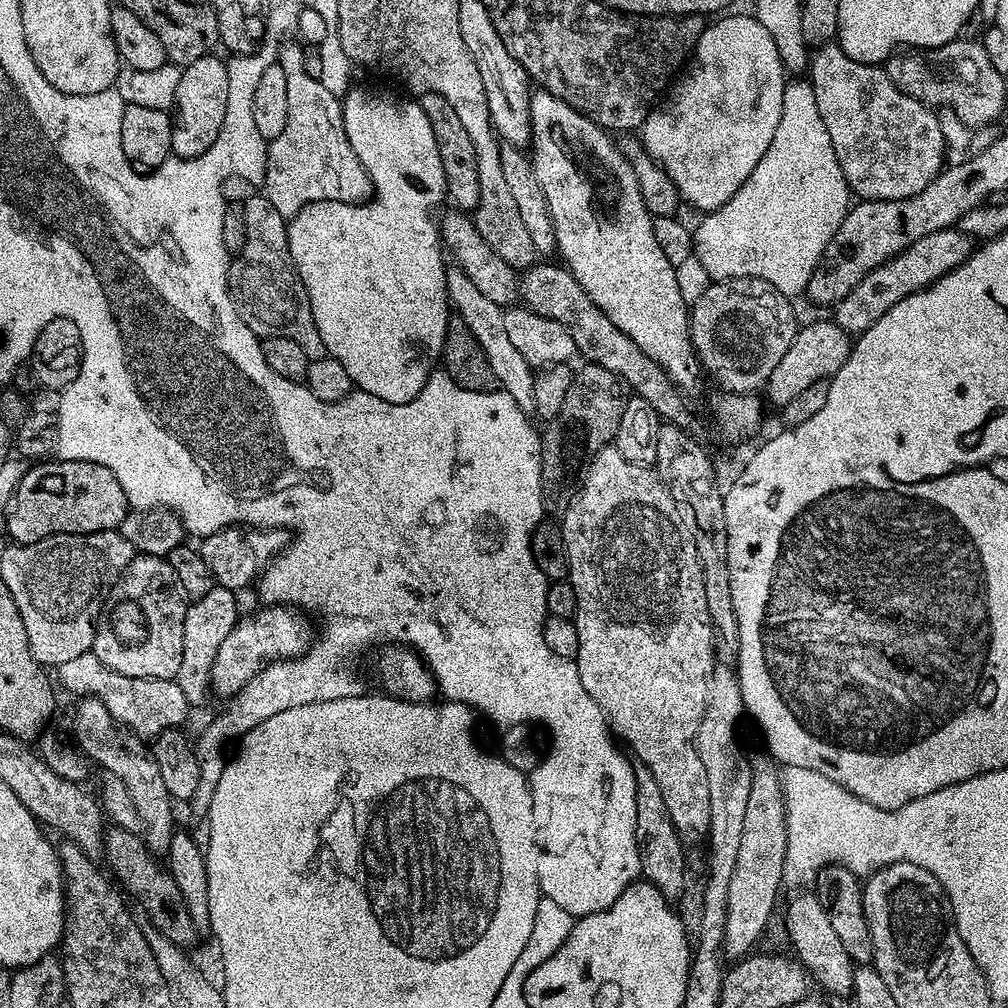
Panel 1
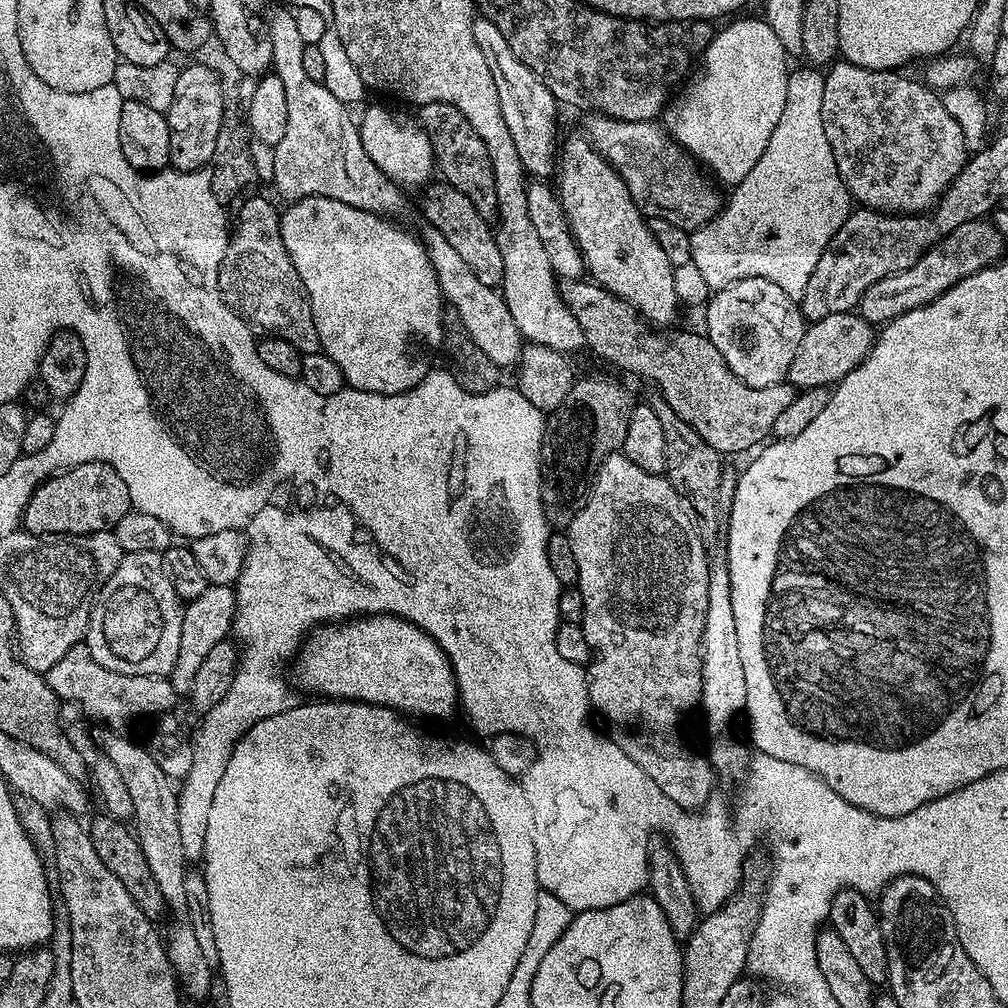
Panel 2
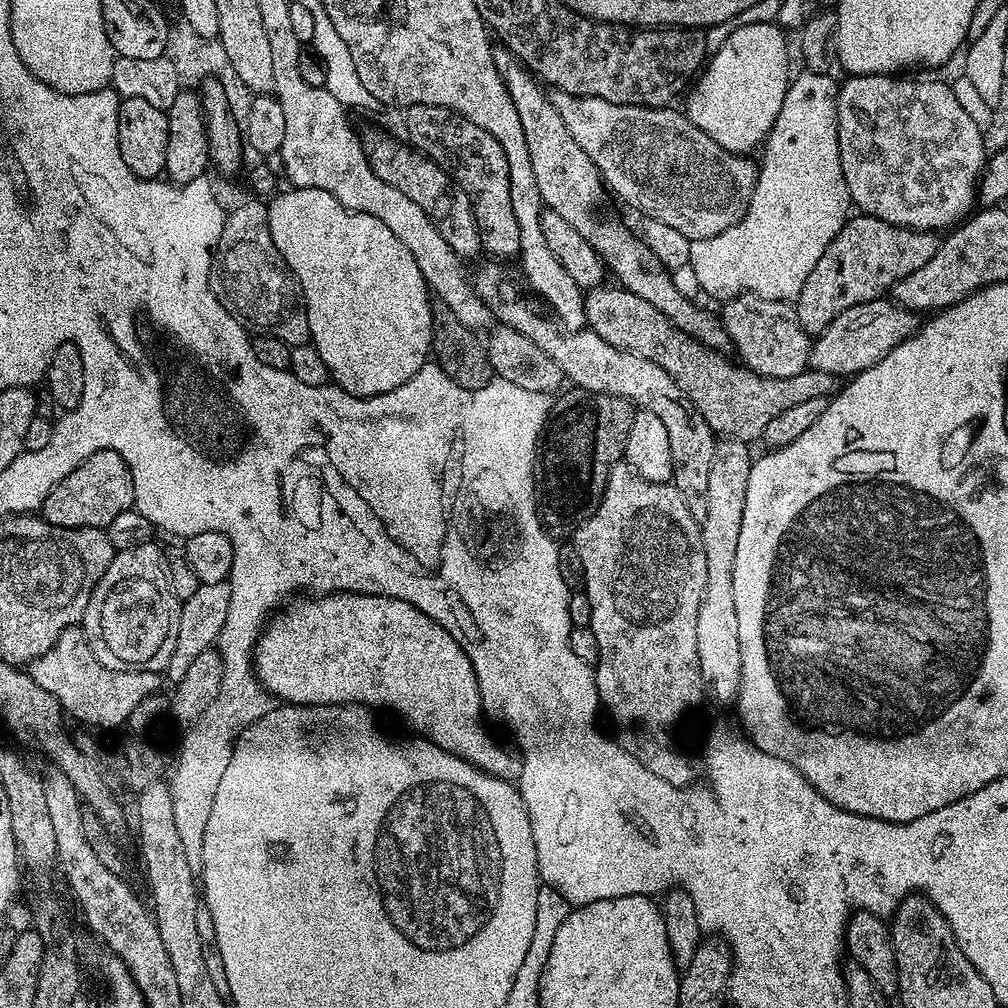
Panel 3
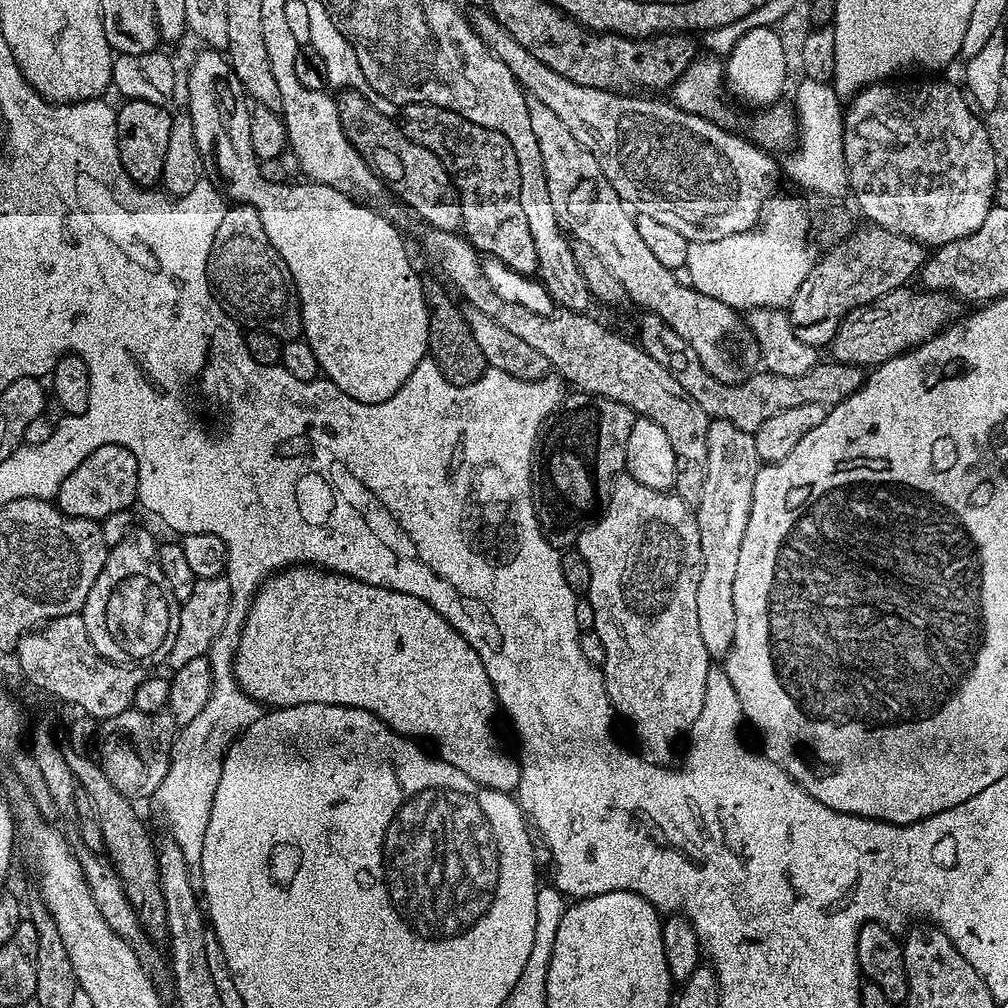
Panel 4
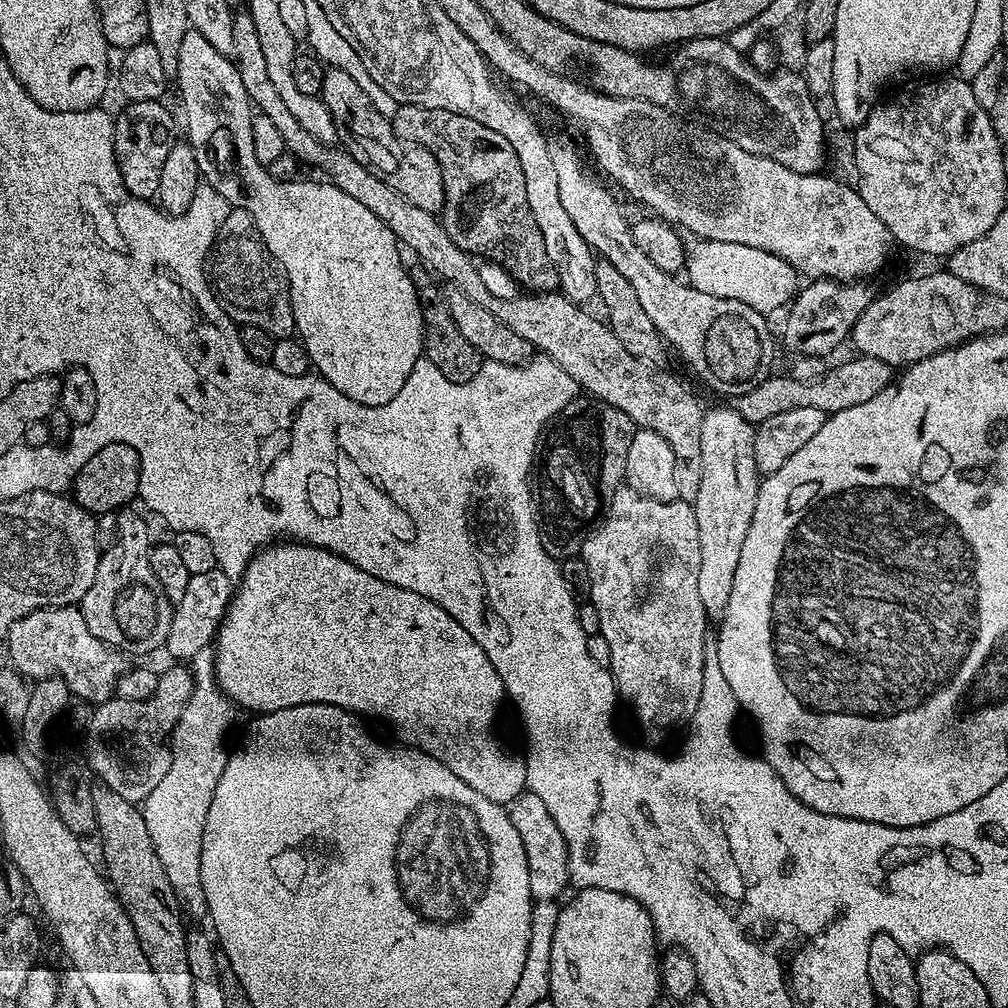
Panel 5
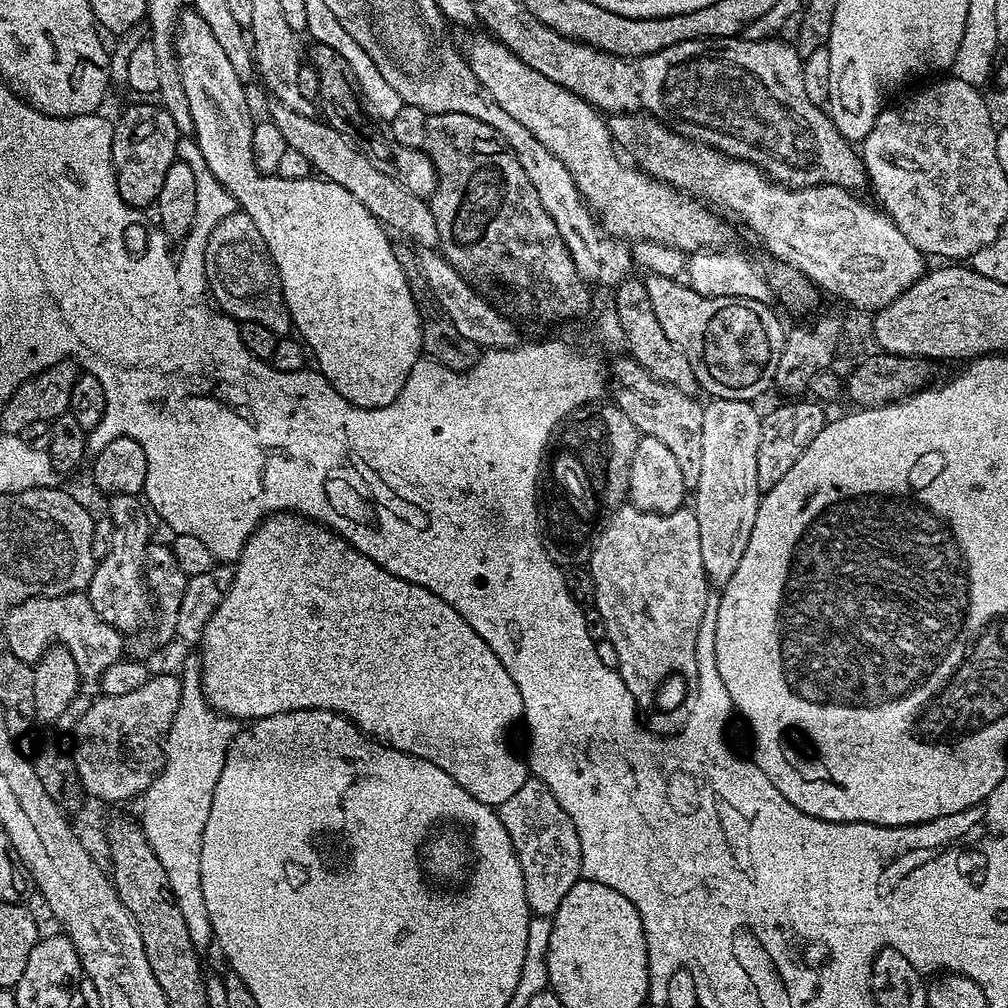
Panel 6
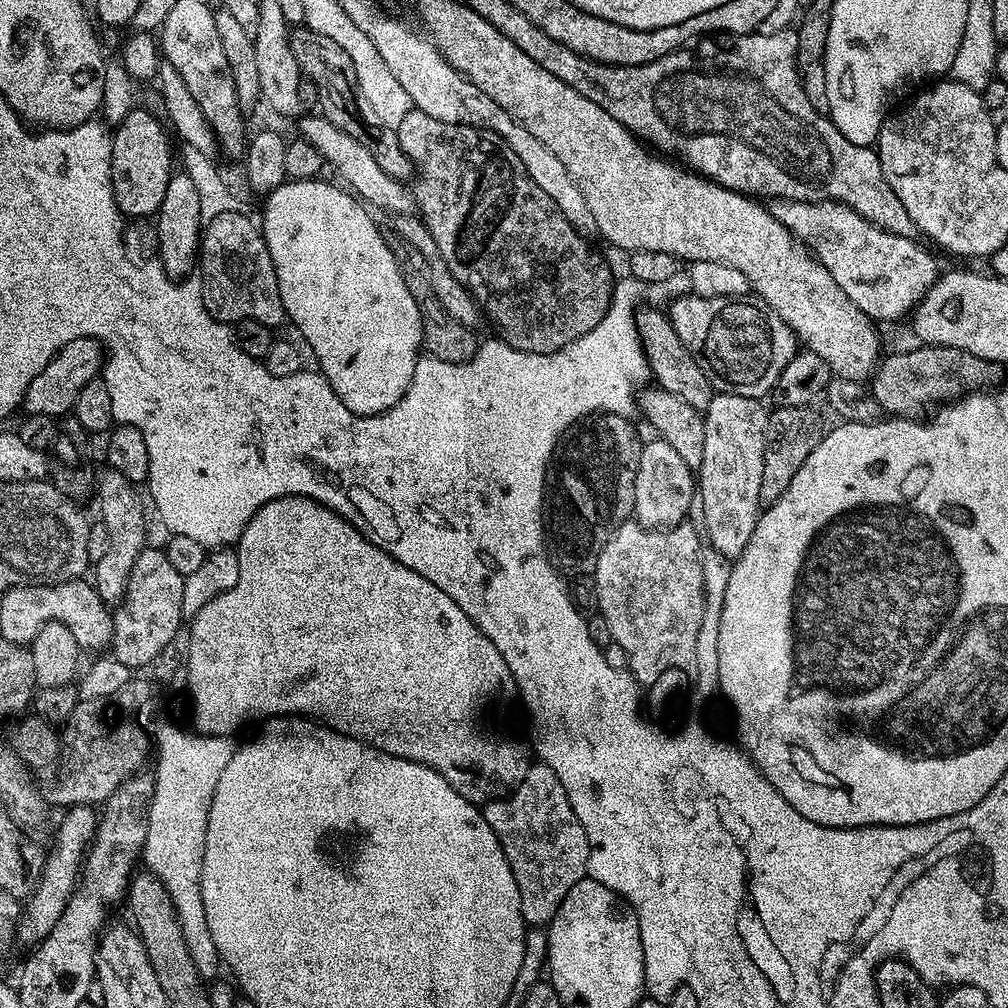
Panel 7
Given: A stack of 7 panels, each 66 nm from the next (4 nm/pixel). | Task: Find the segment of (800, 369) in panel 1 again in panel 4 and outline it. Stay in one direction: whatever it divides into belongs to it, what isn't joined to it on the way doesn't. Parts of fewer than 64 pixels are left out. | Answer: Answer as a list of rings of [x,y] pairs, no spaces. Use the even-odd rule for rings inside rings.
[[[905,286],[878,298],[872,304],[861,308],[855,308],[850,314],[846,314],[840,321],[840,329],[836,332],[830,345],[835,363],[838,364],[859,364],[861,366],[875,366],[884,364],[890,358],[900,356],[909,348],[917,348],[930,338],[934,338],[939,332],[944,331],[949,324],[960,319],[962,315],[961,301],[957,297],[943,290],[919,290]]]

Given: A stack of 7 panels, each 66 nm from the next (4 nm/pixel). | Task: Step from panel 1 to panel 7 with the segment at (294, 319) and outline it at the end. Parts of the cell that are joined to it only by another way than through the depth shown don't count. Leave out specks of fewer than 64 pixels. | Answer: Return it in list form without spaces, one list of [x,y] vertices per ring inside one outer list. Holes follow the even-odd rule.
[[[240,210],[223,212],[203,225],[198,257],[198,276],[202,281],[204,303],[208,306],[208,313],[216,320],[225,322],[253,320],[276,330],[279,329],[280,323],[285,323],[286,317],[278,290],[274,262],[270,258],[270,250],[266,246],[263,231],[258,227],[257,221],[255,224],[250,217],[243,216],[242,212]]]

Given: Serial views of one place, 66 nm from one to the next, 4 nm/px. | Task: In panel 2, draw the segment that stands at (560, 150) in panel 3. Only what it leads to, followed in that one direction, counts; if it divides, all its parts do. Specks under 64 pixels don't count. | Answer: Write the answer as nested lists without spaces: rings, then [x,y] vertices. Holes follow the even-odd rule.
[[[483,18],[473,19],[474,42],[478,42],[478,50],[482,50],[482,58],[486,58],[486,66],[490,66],[490,74],[494,74],[494,86],[498,86],[498,106],[502,106],[502,118],[506,118],[506,130],[510,130],[510,138],[514,138],[514,150],[518,150],[518,158],[522,162],[525,173],[536,178],[548,178],[553,175],[554,165],[558,160],[558,136],[556,140],[556,108],[558,102],[550,90],[526,66],[526,62],[518,62],[518,54],[510,50],[510,42],[494,26],[494,22]]]

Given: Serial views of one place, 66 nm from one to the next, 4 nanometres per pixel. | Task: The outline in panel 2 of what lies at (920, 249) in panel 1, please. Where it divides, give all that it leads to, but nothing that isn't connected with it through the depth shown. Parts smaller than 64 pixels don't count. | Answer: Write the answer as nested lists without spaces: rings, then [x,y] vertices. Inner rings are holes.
[[[984,218],[958,226],[958,230],[954,230],[946,238],[942,238],[942,242],[924,252],[922,258],[914,262],[914,266],[882,278],[882,282],[874,282],[874,286],[870,286],[866,294],[862,294],[858,315],[868,324],[883,326],[918,306],[929,304],[931,300],[936,300],[943,292],[950,290],[950,286],[962,282],[962,278],[983,268],[991,268],[997,263],[1005,255],[1004,241],[1005,234]]]

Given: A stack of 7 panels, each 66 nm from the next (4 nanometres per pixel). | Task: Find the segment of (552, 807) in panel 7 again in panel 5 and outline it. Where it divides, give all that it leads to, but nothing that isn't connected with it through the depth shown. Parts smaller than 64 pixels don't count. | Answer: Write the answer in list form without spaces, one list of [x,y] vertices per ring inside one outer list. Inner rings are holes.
[[[525,790],[518,799],[510,805],[510,815],[514,822],[514,830],[518,830],[518,834],[522,837],[522,846],[526,846],[526,866],[530,870],[530,894],[533,901],[537,900],[556,900],[564,892],[564,887],[569,887],[570,881],[568,879],[568,843],[562,838],[562,830],[558,830],[558,822],[554,822],[554,818],[550,818],[550,810],[546,810],[546,802],[542,802],[542,798],[538,798],[533,792]]]

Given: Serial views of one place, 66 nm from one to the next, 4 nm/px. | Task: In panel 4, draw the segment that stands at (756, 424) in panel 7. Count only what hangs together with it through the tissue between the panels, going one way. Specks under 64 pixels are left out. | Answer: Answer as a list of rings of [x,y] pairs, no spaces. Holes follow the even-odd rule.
[[[709,419],[706,434],[706,482],[702,486],[702,498],[695,505],[698,522],[698,538],[702,542],[702,582],[698,582],[698,628],[702,633],[702,642],[706,645],[709,657],[727,657],[734,642],[734,574],[738,574],[738,550],[742,546],[742,537],[750,522],[750,506],[754,498],[754,478],[762,462],[758,458],[758,446],[753,433],[738,430],[734,422]]]

